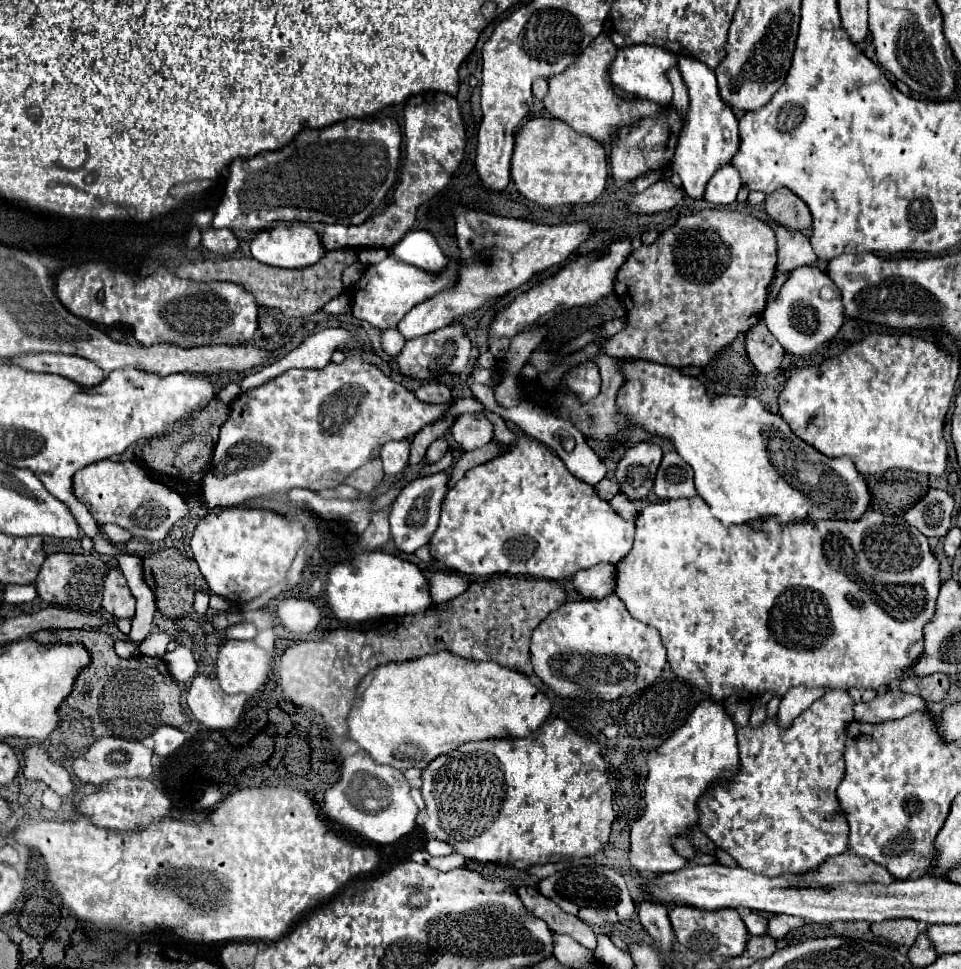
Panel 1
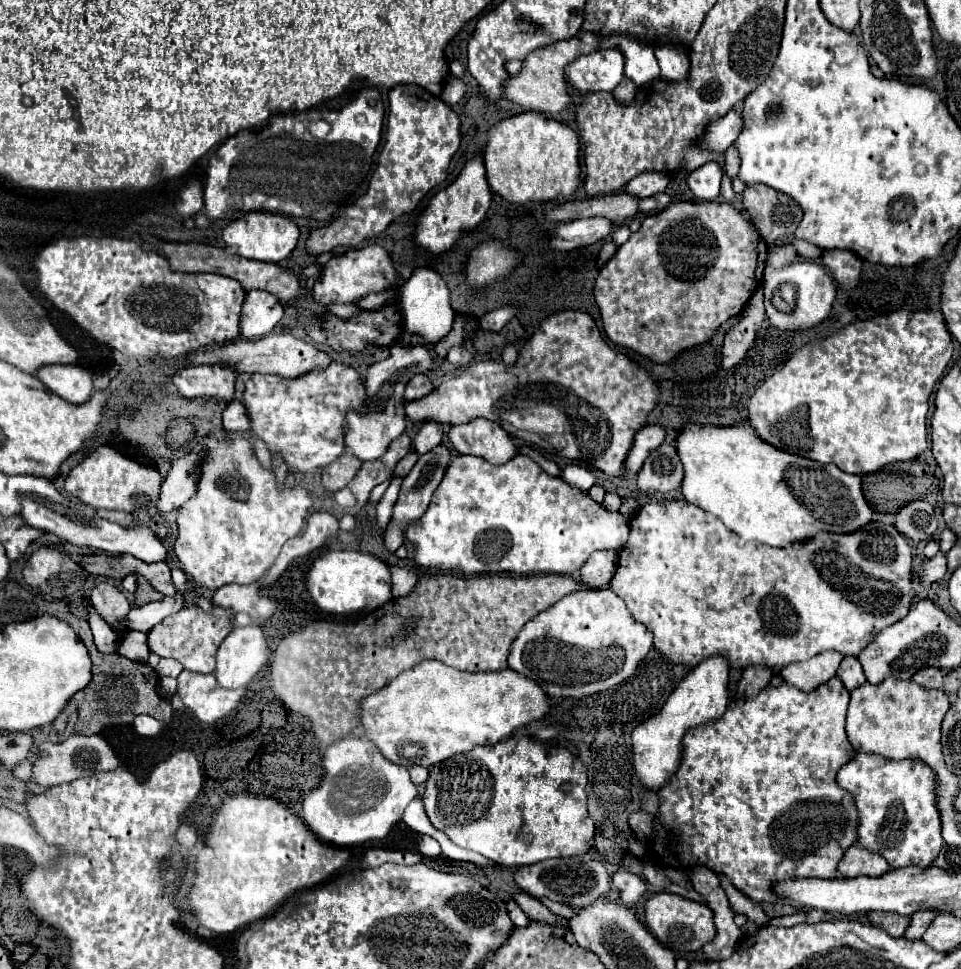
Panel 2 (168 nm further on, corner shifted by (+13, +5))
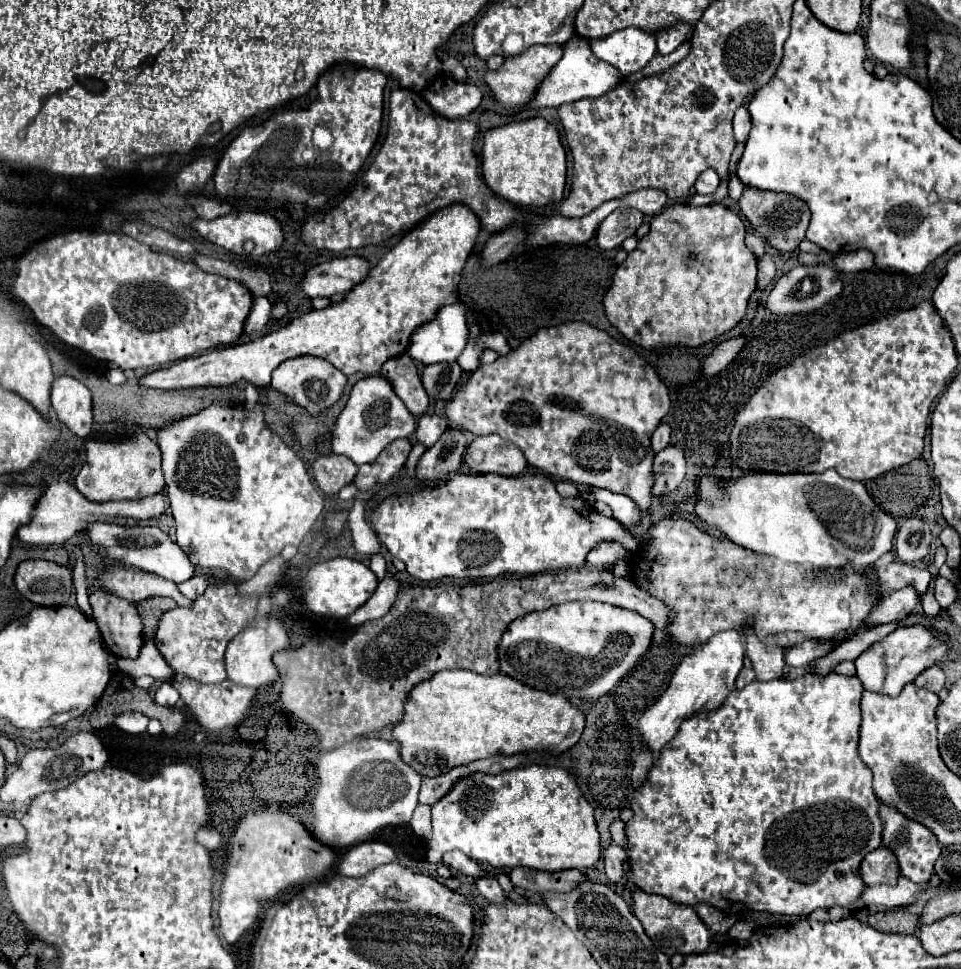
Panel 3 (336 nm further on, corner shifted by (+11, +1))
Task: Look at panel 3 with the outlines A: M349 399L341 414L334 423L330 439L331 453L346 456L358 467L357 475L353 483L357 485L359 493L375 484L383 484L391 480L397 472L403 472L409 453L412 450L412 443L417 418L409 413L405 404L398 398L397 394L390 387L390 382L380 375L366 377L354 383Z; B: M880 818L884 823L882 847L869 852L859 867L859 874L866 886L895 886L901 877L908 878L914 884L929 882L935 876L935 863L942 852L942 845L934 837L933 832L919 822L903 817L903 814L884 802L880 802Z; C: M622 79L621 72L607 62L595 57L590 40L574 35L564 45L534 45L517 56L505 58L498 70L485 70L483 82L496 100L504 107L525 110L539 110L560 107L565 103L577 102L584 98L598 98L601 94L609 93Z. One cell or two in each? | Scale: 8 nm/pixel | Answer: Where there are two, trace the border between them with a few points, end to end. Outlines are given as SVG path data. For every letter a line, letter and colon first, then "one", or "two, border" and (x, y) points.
A: two, border (410, 439), (407, 437), (395, 439), (372, 461), (358, 467)
B: two, border (882, 847), (887, 847), (896, 857), (901, 876)
C: two, border (562, 45), (560, 57), (542, 78), (532, 97), (521, 107)

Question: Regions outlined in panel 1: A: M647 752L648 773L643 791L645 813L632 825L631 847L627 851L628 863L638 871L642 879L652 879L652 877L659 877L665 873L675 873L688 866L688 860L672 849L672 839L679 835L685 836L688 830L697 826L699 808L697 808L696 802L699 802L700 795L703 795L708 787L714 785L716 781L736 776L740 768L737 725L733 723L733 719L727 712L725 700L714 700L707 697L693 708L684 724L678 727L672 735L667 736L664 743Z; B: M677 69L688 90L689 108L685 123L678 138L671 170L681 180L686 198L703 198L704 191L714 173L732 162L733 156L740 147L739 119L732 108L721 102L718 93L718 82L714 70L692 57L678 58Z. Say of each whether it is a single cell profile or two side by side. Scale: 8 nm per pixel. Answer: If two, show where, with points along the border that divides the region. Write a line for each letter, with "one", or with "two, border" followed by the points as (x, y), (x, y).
A: one
B: one

